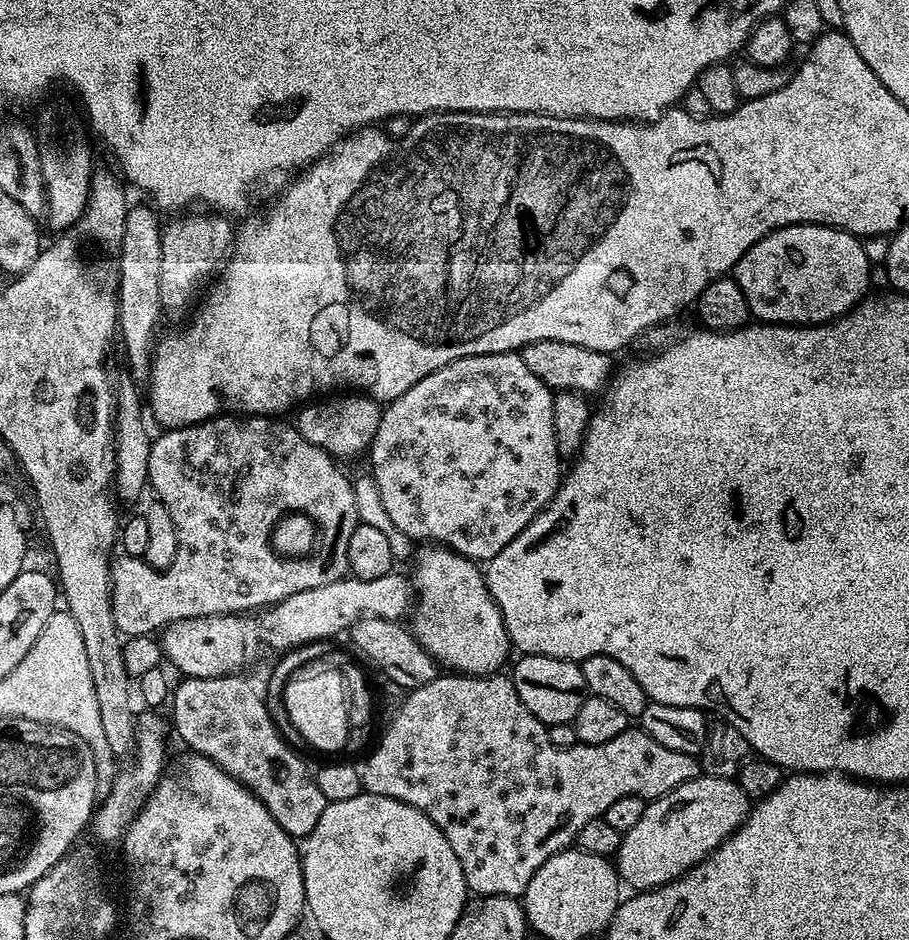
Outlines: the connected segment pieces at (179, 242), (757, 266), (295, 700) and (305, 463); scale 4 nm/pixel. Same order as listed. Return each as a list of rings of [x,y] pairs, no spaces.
[[[225,215],[184,216],[162,232],[162,270],[159,275],[161,306],[168,312],[180,312],[196,295],[201,295],[200,287],[204,279],[215,277],[222,265],[229,259],[234,244],[234,224]]]
[[[791,224],[754,242],[754,246],[738,258],[734,279],[742,290],[742,298],[746,298],[749,313],[757,321],[789,326],[827,324],[846,315],[869,295],[868,275],[872,272],[872,264],[868,261],[867,250],[860,244],[863,244],[861,237],[851,236],[841,228],[831,228],[825,224]]]
[[[336,666],[307,672],[294,675],[285,686],[286,711],[305,745],[309,744],[320,752],[336,752],[347,742],[350,733],[348,691],[344,685],[344,676]]]
[[[221,414],[204,420],[201,424],[187,424],[185,428],[170,428],[159,433],[160,437],[152,440],[152,449],[148,459],[148,482],[151,491],[156,491],[155,499],[170,510],[170,518],[174,518],[174,530],[178,534],[178,550],[174,554],[174,562],[168,568],[152,568],[138,556],[117,555],[112,565],[112,613],[116,629],[121,637],[151,636],[159,633],[169,624],[186,618],[202,618],[203,616],[230,616],[244,614],[249,610],[260,610],[290,598],[290,594],[298,594],[302,590],[314,590],[314,586],[326,586],[330,582],[338,582],[349,575],[348,547],[350,534],[354,534],[357,526],[356,507],[354,506],[353,481],[348,480],[346,473],[339,468],[337,461],[321,448],[306,442],[296,428],[295,423],[284,421],[284,418],[271,416],[249,416],[247,414]]]

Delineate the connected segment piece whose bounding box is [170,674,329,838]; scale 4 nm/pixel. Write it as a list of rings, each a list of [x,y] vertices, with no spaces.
[[[233,674],[181,679],[181,684],[170,692],[172,724],[195,755],[210,758],[226,774],[245,784],[274,814],[286,834],[306,838],[318,826],[318,818],[322,818],[329,800],[318,790],[313,769],[304,765],[300,752],[280,735],[271,721],[265,697],[242,677]]]

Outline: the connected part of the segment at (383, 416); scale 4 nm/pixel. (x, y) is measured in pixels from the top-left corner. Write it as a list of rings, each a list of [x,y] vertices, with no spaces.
[[[514,351],[514,352],[503,352],[503,353],[502,353],[502,354],[478,354],[478,355],[477,355],[477,356],[467,356],[467,357],[466,357],[466,358],[458,358],[458,359],[457,359],[457,360],[455,360],[455,361],[454,361],[454,362],[450,362],[450,363],[449,363],[449,364],[447,364],[447,365],[446,365],[446,366],[442,366],[442,367],[441,367],[441,368],[439,368],[439,369],[438,369],[438,370],[434,370],[434,374],[426,374],[426,378],[422,378],[422,382],[414,382],[414,386],[410,386],[410,390],[406,390],[406,394],[402,394],[402,395],[401,395],[401,396],[399,396],[399,397],[398,397],[398,398],[394,398],[394,399],[393,399],[393,400],[390,400],[390,401],[387,401],[387,403],[385,403],[385,404],[384,404],[384,405],[383,405],[383,408],[382,408],[382,411],[381,411],[381,413],[380,413],[380,422],[379,422],[379,424],[378,424],[378,434],[374,434],[374,442],[373,442],[373,443],[372,443],[372,446],[371,446],[371,449],[370,449],[370,457],[371,457],[371,456],[372,456],[372,472],[370,472],[370,478],[371,478],[371,480],[373,480],[373,481],[374,481],[374,483],[375,483],[375,484],[376,484],[376,485],[377,485],[377,486],[378,486],[378,490],[379,490],[379,491],[380,491],[380,493],[381,493],[381,494],[382,494],[382,506],[386,506],[386,514],[390,514],[390,522],[394,522],[394,526],[395,526],[395,527],[396,527],[396,529],[398,529],[398,530],[399,530],[399,532],[401,532],[401,533],[402,533],[402,534],[406,534],[406,535],[407,535],[407,536],[408,536],[408,538],[409,538],[409,541],[412,541],[412,542],[416,542],[416,540],[424,540],[424,541],[420,541],[420,542],[427,542],[427,543],[428,543],[428,544],[429,544],[429,545],[432,545],[432,546],[443,546],[443,547],[446,547],[446,548],[448,548],[448,549],[449,549],[449,550],[450,550],[450,551],[451,551],[451,552],[456,552],[456,553],[458,553],[458,555],[460,555],[460,556],[465,556],[465,558],[467,558],[467,560],[471,560],[471,561],[473,561],[473,562],[487,562],[487,561],[490,561],[490,560],[493,560],[493,558],[495,558],[495,557],[496,557],[496,555],[497,555],[497,554],[498,554],[498,550],[502,550],[502,546],[510,546],[510,542],[514,542],[514,538],[518,538],[518,534],[522,534],[522,530],[526,530],[526,526],[527,526],[527,525],[528,525],[528,523],[529,523],[529,522],[531,522],[531,521],[532,521],[532,519],[533,519],[533,518],[535,518],[535,516],[537,516],[537,514],[539,514],[539,513],[540,513],[540,511],[541,511],[541,510],[543,510],[543,509],[544,509],[544,508],[546,508],[546,507],[548,507],[548,503],[549,503],[549,502],[551,502],[551,501],[552,501],[552,499],[553,499],[553,498],[554,498],[554,494],[555,494],[555,493],[556,493],[556,491],[557,491],[557,490],[559,490],[559,488],[560,488],[560,482],[561,482],[561,479],[562,479],[562,467],[561,467],[561,468],[560,468],[560,463],[562,463],[562,457],[561,457],[561,454],[560,454],[560,451],[559,451],[559,450],[558,450],[558,446],[557,446],[557,445],[556,445],[556,439],[555,439],[555,438],[554,438],[554,406],[553,406],[553,405],[552,405],[552,398],[553,398],[553,395],[554,395],[554,392],[553,392],[553,389],[550,389],[550,388],[547,388],[547,387],[546,387],[546,386],[545,386],[545,384],[543,384],[543,382],[542,382],[542,381],[541,381],[541,380],[540,380],[540,379],[539,379],[539,378],[538,378],[538,374],[534,374],[534,373],[532,373],[532,371],[531,371],[531,370],[529,370],[529,369],[528,369],[528,367],[526,367],[526,362],[522,362],[522,358],[521,358],[521,357],[520,357],[520,354],[519,354],[519,351]]]

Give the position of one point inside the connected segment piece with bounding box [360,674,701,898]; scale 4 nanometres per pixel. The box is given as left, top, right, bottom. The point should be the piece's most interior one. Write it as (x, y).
(463, 750)

